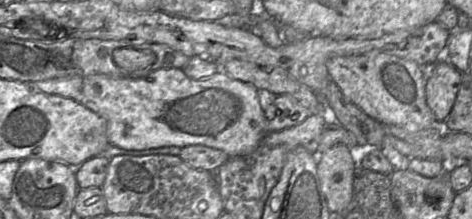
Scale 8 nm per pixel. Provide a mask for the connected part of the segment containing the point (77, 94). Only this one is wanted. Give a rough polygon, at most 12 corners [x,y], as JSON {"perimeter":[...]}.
{"perimeter":[[222,70],[27,84],[105,118],[125,150],[203,145],[267,134],[264,95]]}

